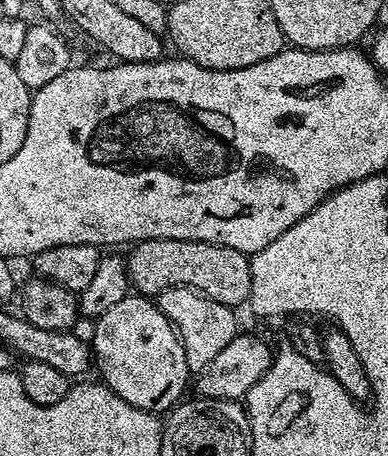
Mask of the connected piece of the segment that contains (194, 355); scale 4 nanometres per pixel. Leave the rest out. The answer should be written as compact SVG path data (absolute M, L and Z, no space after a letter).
M169 288L156 297L156 303L160 311L172 322L172 326L178 331L178 337L182 339L184 346L184 358L188 362L191 373L197 374L232 342L232 338L239 335L238 320L234 317L235 309L229 304L216 302L203 292L195 288Z

